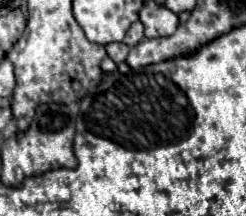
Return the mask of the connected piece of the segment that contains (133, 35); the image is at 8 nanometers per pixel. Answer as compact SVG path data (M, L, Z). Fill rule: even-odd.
M136 21L136 23L132 23L132 27L128 29L128 33L126 33L126 37L124 37L124 43L128 45L128 47L134 47L134 45L138 45L140 41L144 41L146 37L144 37L144 25L140 23L140 21Z

